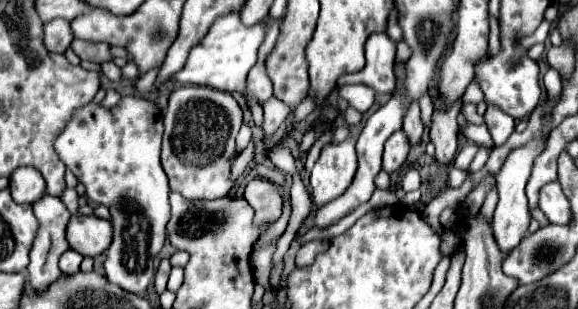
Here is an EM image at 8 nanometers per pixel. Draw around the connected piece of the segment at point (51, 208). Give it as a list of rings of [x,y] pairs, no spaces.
[[[44,195],[40,201],[32,203],[34,213],[40,221],[40,231],[38,237],[34,241],[34,247],[30,251],[30,265],[28,265],[28,291],[32,293],[44,293],[44,289],[48,289],[48,285],[56,283],[60,277],[64,277],[66,273],[60,271],[58,267],[58,259],[60,255],[68,249],[68,241],[66,241],[66,225],[70,219],[68,209],[64,207],[64,203],[58,197],[52,195]]]

